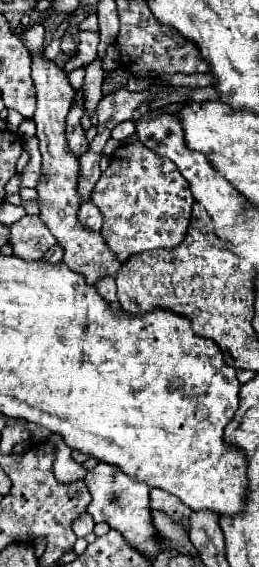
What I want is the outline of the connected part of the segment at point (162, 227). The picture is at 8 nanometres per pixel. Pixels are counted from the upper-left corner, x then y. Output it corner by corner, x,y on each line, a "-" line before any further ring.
127,141
115,149
109,167
93,189
91,203
103,215
101,237
123,263
129,255
175,247
183,239
191,219
191,191
177,165
139,141

